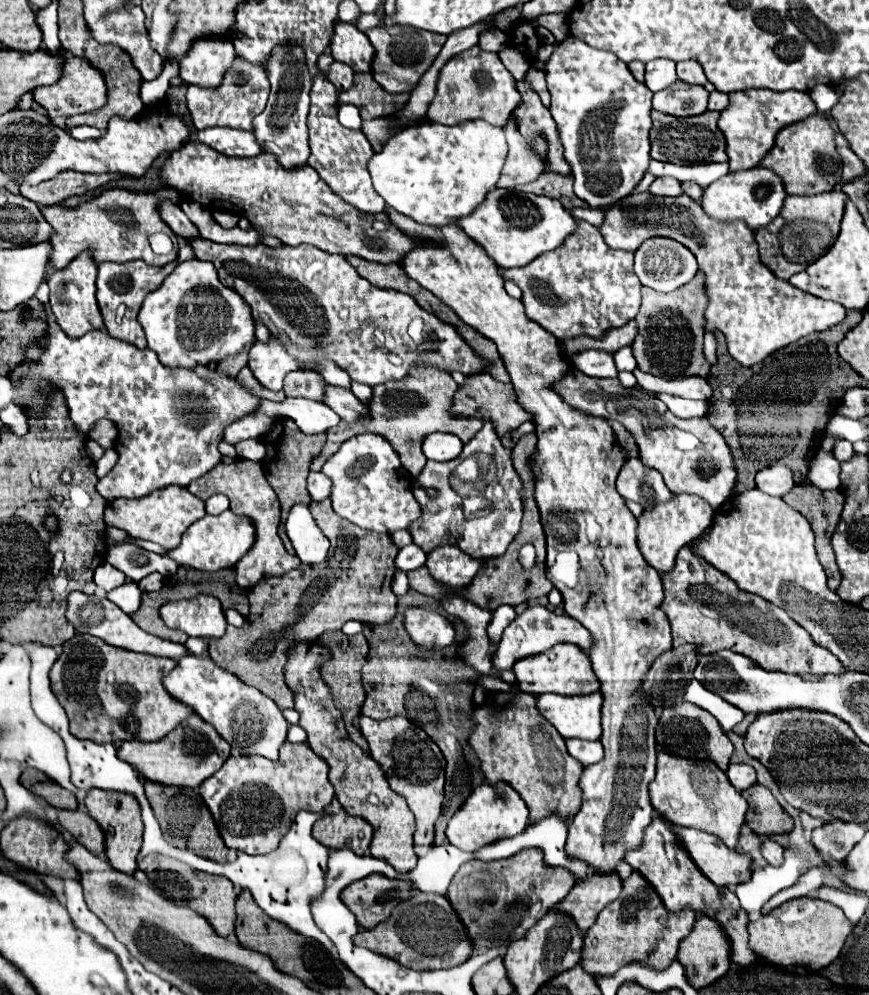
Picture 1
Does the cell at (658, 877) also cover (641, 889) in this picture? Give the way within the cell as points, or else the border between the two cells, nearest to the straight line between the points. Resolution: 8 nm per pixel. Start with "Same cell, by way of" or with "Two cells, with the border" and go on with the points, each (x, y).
Two cells, with the border (634, 870), (643, 875), (655, 887), (656, 892), (661, 897), (661, 901), (663, 901), (669, 911), (678, 912)

